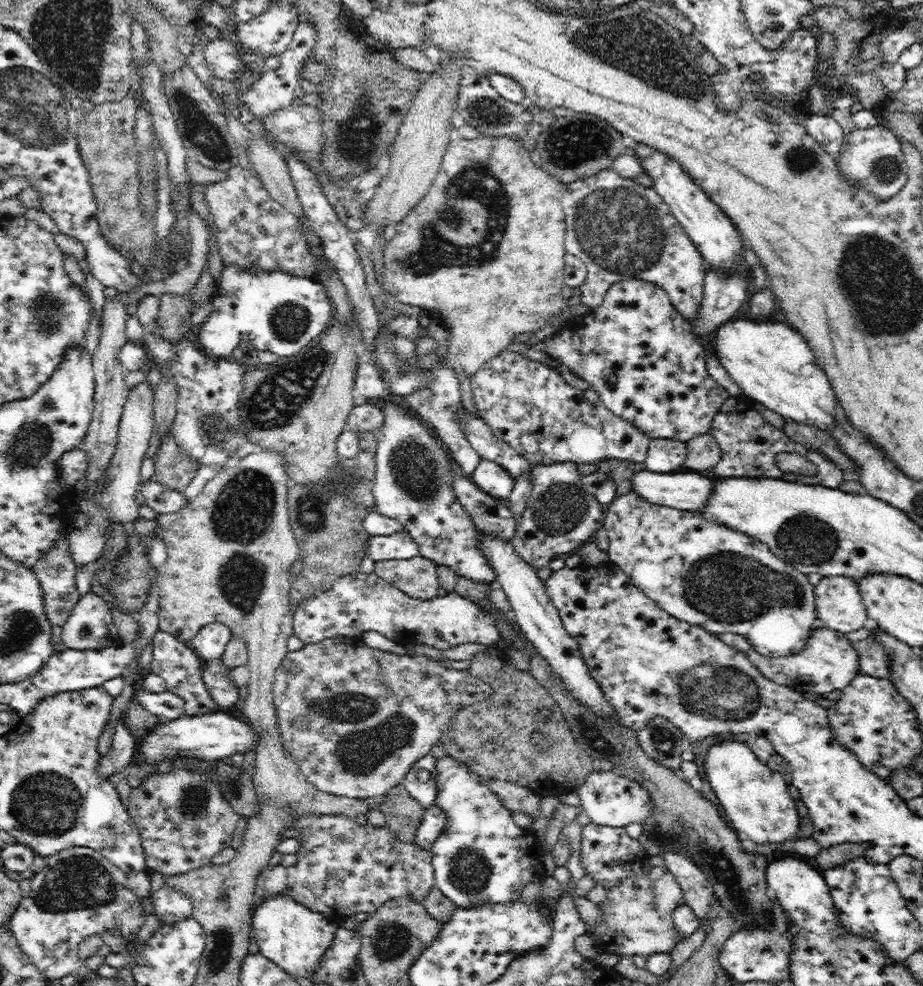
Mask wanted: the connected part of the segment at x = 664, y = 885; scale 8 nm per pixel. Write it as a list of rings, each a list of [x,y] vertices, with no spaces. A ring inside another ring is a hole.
[[[654,865],[647,873],[626,877],[607,889],[606,901],[599,905],[604,918],[597,925],[587,926],[586,933],[604,953],[645,957],[670,953],[683,938],[672,921],[675,908],[682,903],[682,889],[668,867]]]

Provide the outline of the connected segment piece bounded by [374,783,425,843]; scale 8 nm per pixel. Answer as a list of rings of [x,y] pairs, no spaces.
[[[398,784],[374,806],[384,813],[386,825],[398,839],[415,842],[425,809],[404,789],[404,784]]]

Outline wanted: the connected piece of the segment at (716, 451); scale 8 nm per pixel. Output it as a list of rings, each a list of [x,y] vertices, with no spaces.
[[[710,433],[694,436],[685,442],[685,447],[687,457],[684,463],[689,471],[708,474],[710,469],[720,462],[722,451]]]

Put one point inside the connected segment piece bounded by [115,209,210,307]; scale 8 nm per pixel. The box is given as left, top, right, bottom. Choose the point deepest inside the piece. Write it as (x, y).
(182, 281)

